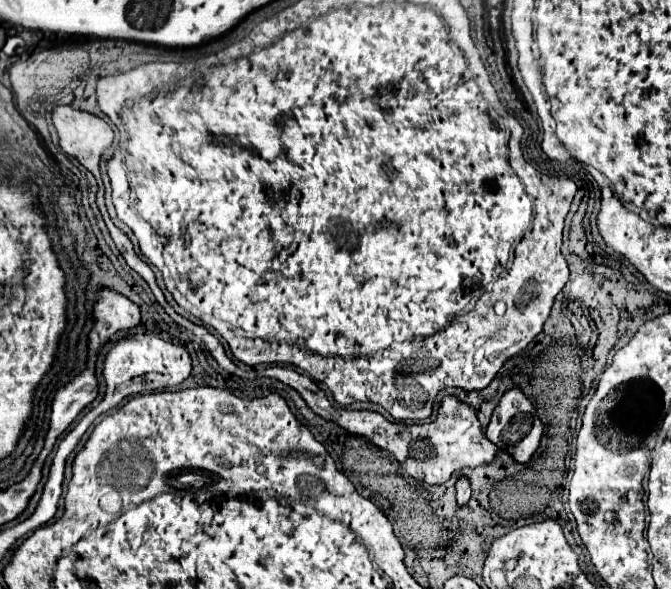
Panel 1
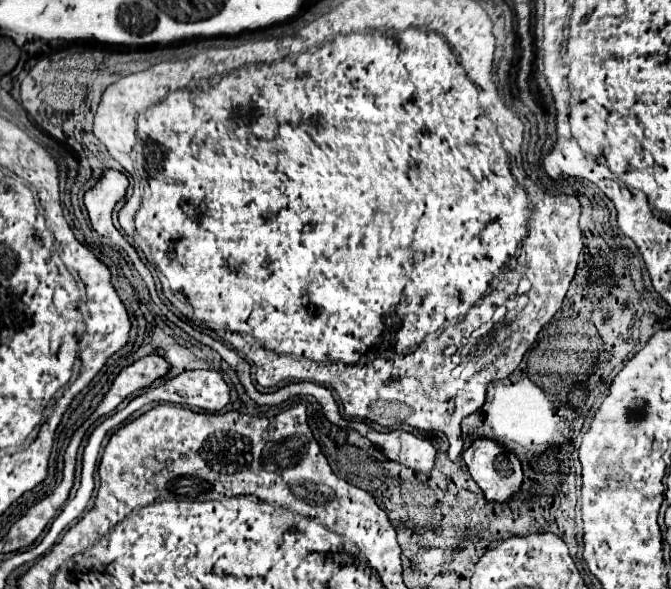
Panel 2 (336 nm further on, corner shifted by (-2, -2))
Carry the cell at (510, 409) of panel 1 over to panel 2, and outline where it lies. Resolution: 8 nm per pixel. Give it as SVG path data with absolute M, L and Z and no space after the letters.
M487 438L475 440L475 442L463 452L463 460L465 460L465 466L467 466L469 474L473 476L473 480L477 482L477 486L483 490L487 502L505 504L505 502L509 502L509 500L521 490L521 484L523 484L521 462L517 460L515 454L507 452L507 450L505 450L503 446L499 446L497 442L487 440Z

